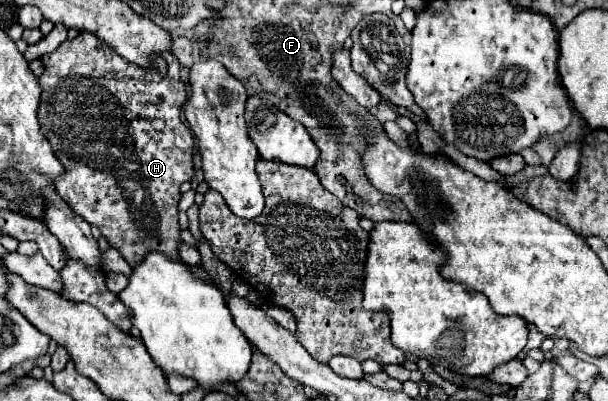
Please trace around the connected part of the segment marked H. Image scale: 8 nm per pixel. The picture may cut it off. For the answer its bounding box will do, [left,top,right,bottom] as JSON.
[37,30,193,266]

